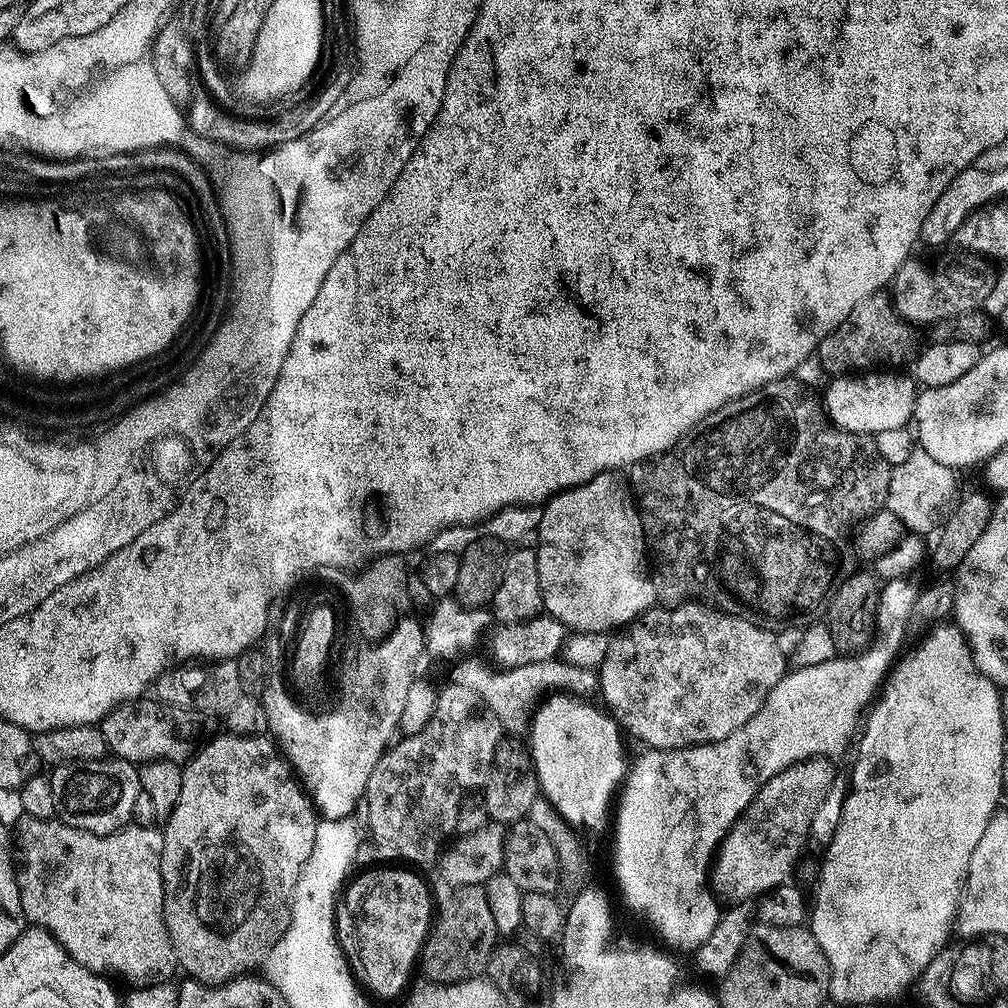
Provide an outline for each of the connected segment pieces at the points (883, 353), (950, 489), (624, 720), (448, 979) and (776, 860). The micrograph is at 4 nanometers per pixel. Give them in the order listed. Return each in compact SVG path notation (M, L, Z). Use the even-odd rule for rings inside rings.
M884 294L867 296L820 343L820 364L830 374L852 374L857 370L872 370L877 366L884 370L903 369L903 364L911 365L918 355L912 330L913 325L902 319L897 305L891 299L888 301Z
M922 448L913 449L905 462L892 469L887 511L899 517L911 533L920 536L926 536L926 533L932 531L935 533L944 516L941 511L955 503L958 488L956 476L955 469L942 466Z
M685 602L675 606L653 606L643 612L637 620L619 629L609 642L609 650L606 651L605 660L598 667L599 695L604 695L603 703L613 720L620 725L625 733L628 732L636 740L641 740L648 748L693 748L695 744L713 744L738 730L738 726L746 726L754 714L766 702L770 690L778 686L786 671L786 655L776 641L777 633L767 632L764 628L754 626L741 616L732 616L728 612L722 612L715 606L709 606L704 602Z
M458 885L453 887L448 893L449 896L439 897L438 907L434 912L434 919L428 930L428 937L424 939L424 947L420 949L420 958L418 961L419 971L424 971L423 979L425 981L434 984L457 984L463 980L471 980L473 978L479 977L481 973L485 971L488 967L488 959L492 957L492 949L496 947L498 943L498 933L496 931L496 923L494 922L494 914L490 914L490 902L488 901L488 893L485 891L481 885Z
M815 756L809 760L798 762L782 774L774 774L762 790L746 806L746 810L736 820L734 827L728 831L714 857L714 863L710 869L710 887L717 897L725 896L728 902L755 901L774 886L789 883L793 879L792 871L808 844L808 835L812 832L812 823L836 780L836 768L831 759L826 756Z

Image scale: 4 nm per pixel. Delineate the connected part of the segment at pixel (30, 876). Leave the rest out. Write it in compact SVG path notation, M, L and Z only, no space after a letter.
M24 815L11 829L10 843L25 921L45 928L74 962L101 978L121 976L126 983L132 984L128 986L171 981L171 976L178 972L178 965L163 914L159 866L163 836L163 831L156 826L125 826L108 836L99 836L78 830L59 818L43 820Z

